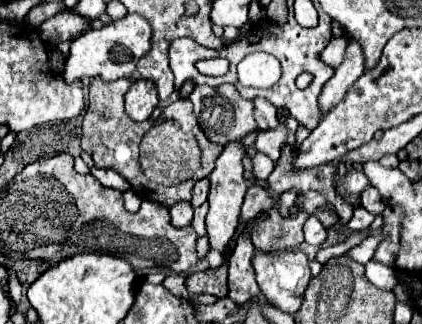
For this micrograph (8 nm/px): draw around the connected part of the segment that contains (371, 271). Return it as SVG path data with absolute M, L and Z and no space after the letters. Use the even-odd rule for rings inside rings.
M370 260L370 262L366 264L366 278L368 278L374 286L378 286L378 288L382 288L382 290L392 290L392 288L396 286L394 270L390 270L390 266L380 264L380 262L374 262L374 260Z

